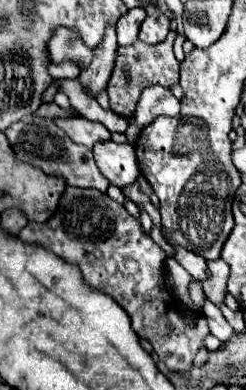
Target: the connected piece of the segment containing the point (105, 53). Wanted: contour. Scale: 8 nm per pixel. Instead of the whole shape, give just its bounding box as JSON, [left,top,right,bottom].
[80,25,118,97]

